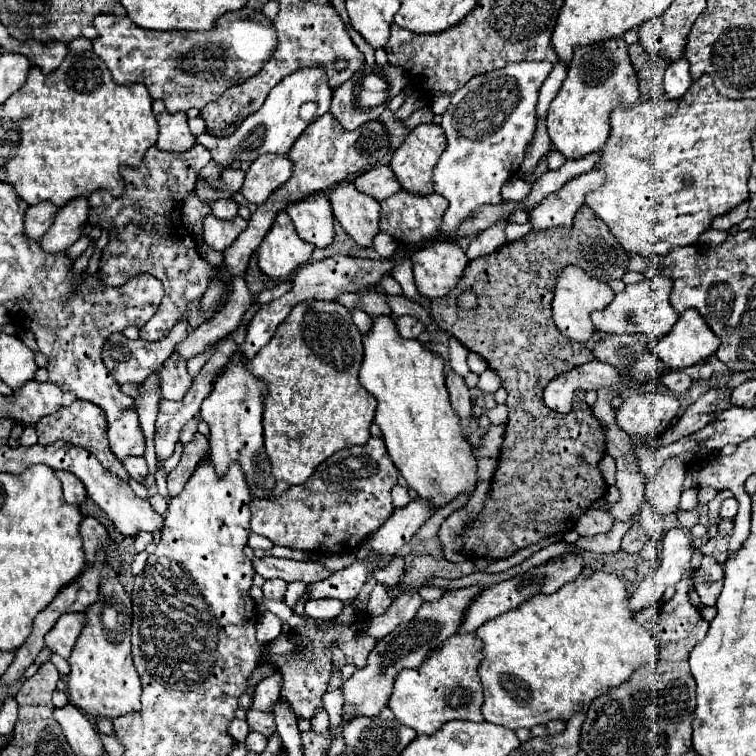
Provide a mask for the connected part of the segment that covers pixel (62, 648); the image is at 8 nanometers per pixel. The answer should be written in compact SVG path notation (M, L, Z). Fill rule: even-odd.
M65 613L57 619L55 627L45 635L45 645L59 653L61 657L69 657L71 647L75 643L75 639L81 633L81 627L85 625L85 617L79 613Z

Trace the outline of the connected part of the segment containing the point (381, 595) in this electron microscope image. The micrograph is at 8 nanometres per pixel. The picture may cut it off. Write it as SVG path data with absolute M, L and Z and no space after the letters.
M377 583L370 595L367 607L369 616L376 617L382 615L391 603L392 599L387 594L386 588L382 584Z

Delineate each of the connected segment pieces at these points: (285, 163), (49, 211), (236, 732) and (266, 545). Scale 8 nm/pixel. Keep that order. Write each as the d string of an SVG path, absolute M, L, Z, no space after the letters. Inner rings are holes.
M265 153L251 163L251 167L245 175L241 193L247 201L261 205L269 199L269 195L281 183L285 183L289 179L291 171L293 171L293 161L287 155Z
M41 201L37 205L31 205L25 213L25 233L31 239L41 239L53 225L57 211L59 207L53 205L51 201Z
M235 719L235 721L229 725L229 731L231 731L231 735L233 735L239 743L243 743L245 737L247 737L247 733L249 733L249 723L247 723L247 719Z
M251 533L249 535L249 547L255 549L255 551L267 551L273 547L273 543L269 539L265 539L263 535L257 535L257 533Z

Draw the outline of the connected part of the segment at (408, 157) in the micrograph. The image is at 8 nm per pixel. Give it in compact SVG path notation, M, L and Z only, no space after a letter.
M425 123L415 127L407 139L403 141L403 145L399 149L395 149L393 157L391 157L391 169L395 171L401 187L409 193L415 195L431 195L433 193L433 167L437 165L441 153L445 151L447 141L445 141L445 133L441 129L441 125L437 123Z

